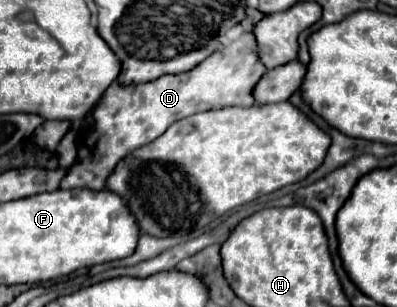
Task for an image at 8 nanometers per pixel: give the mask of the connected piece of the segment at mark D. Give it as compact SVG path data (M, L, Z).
M243 33L237 41L233 41L223 51L215 51L201 65L191 71L177 75L163 75L155 81L147 81L141 85L119 85L117 81L105 91L97 107L93 109L95 119L95 141L87 141L79 151L77 161L67 171L61 181L61 189L105 189L109 173L113 173L115 165L129 155L133 149L139 149L159 135L167 131L167 127L183 117L221 109L221 107L249 107L255 103L253 87L259 77L265 75L267 67L261 65L257 57L257 41L253 33Z

